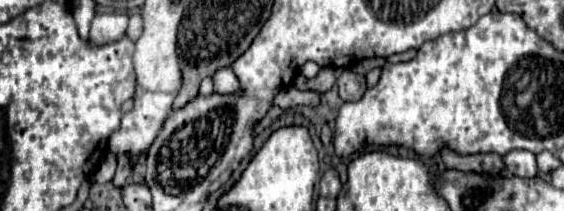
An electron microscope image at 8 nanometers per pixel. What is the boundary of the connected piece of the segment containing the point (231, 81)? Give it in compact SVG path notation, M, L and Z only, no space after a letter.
M223 67L221 71L217 71L217 75L213 75L213 83L215 83L217 93L239 93L241 91L239 81L229 67Z

